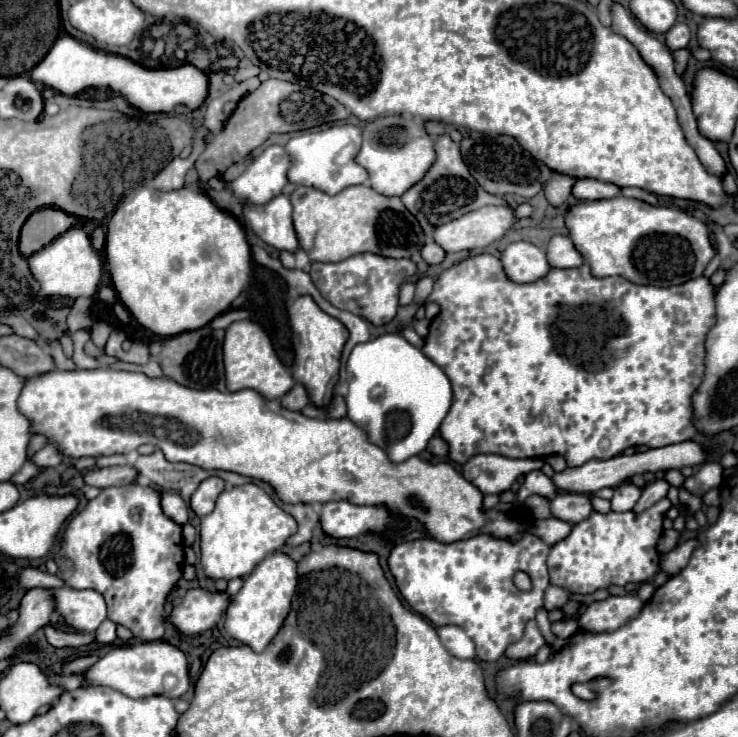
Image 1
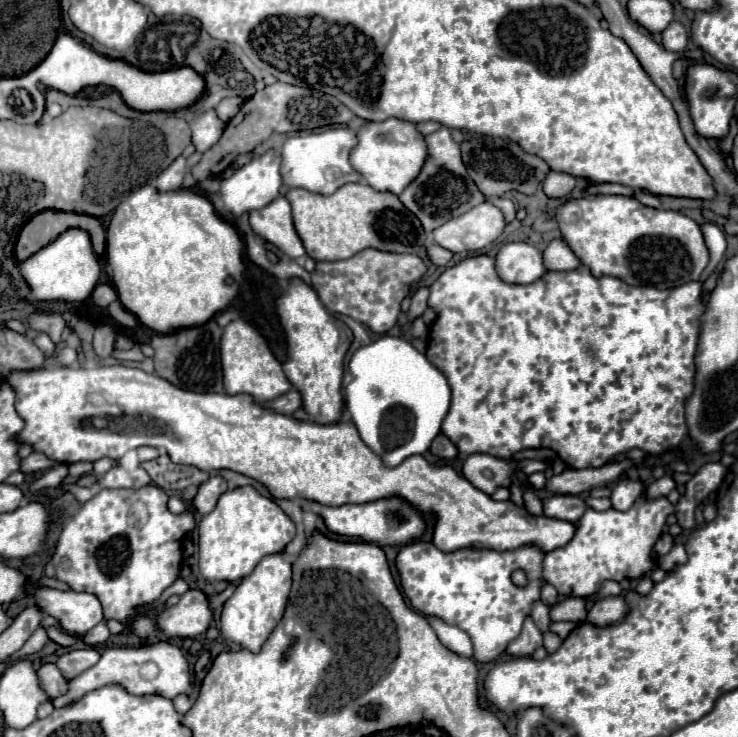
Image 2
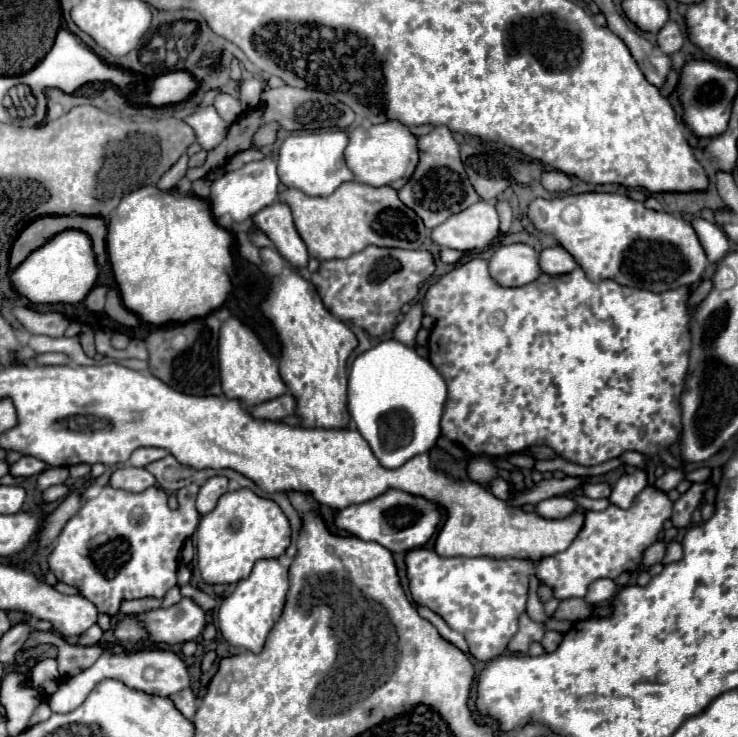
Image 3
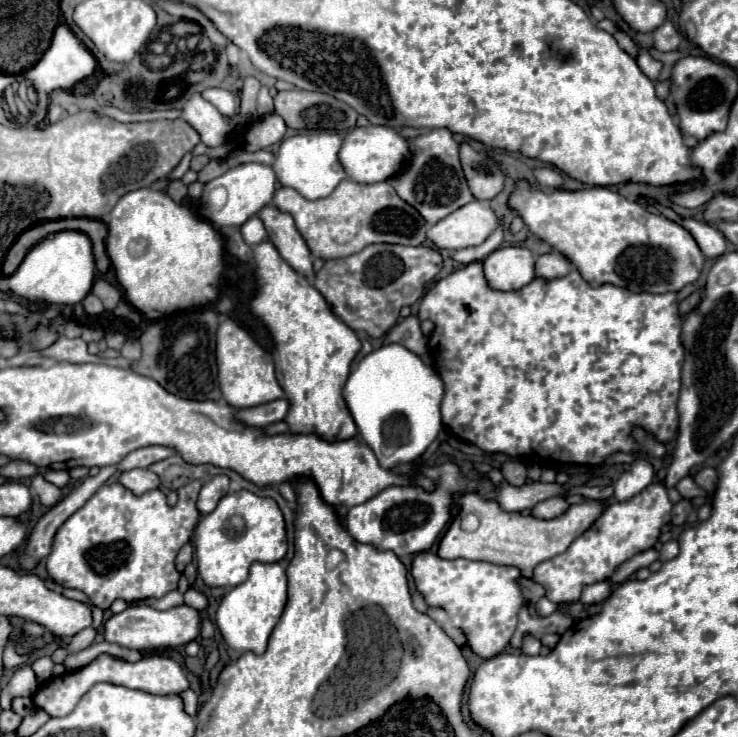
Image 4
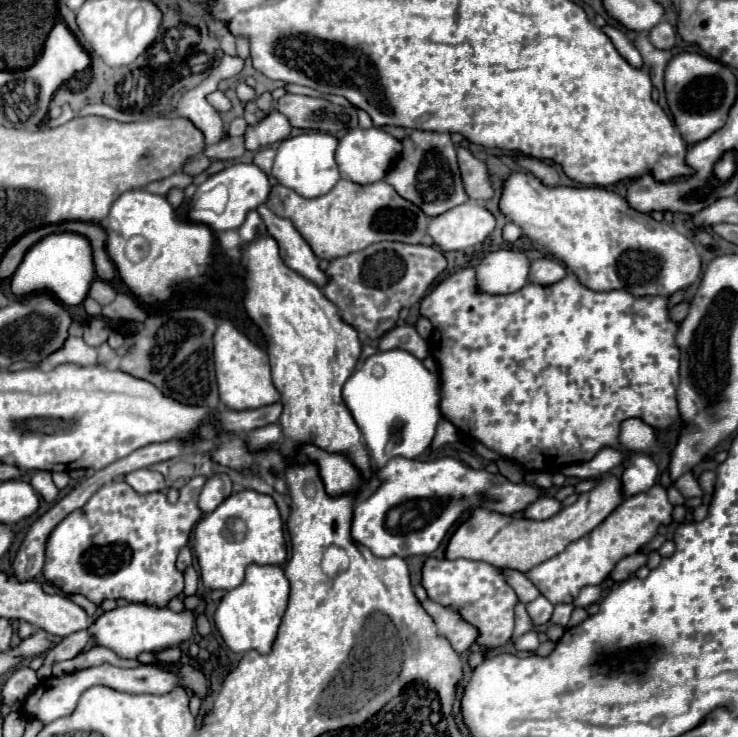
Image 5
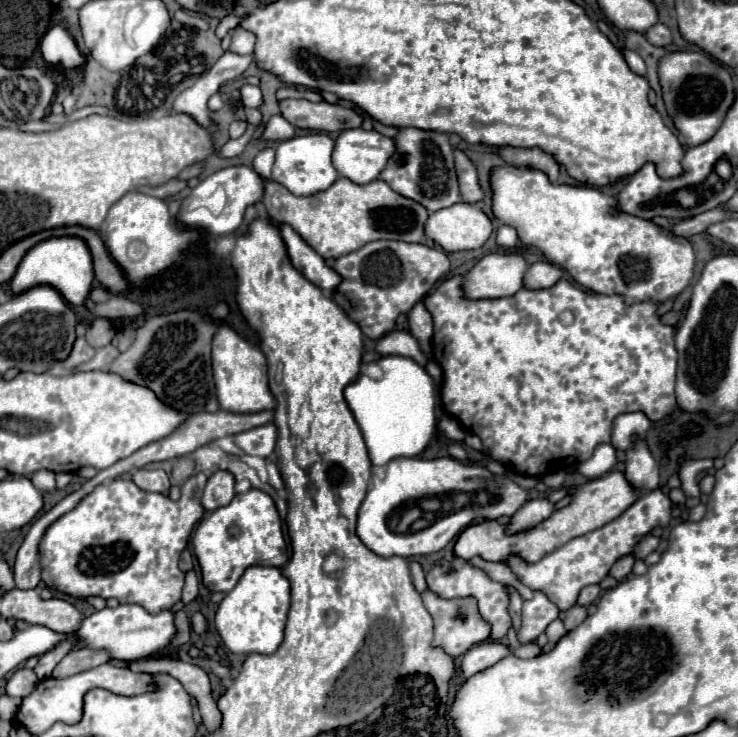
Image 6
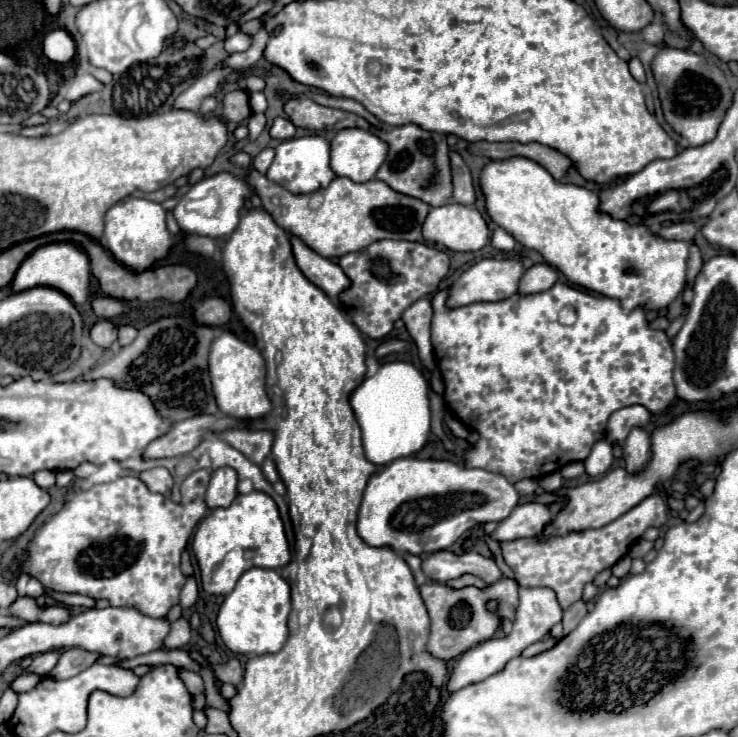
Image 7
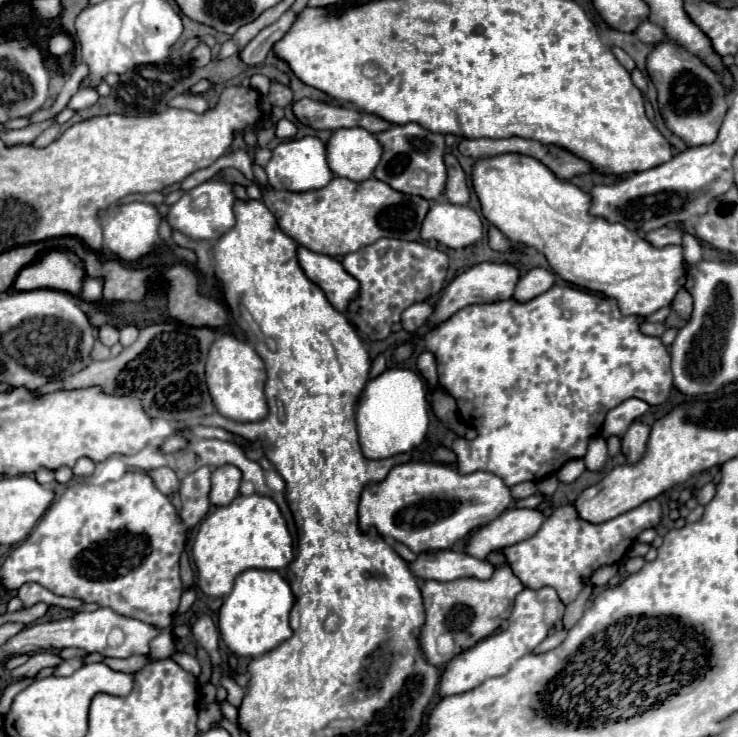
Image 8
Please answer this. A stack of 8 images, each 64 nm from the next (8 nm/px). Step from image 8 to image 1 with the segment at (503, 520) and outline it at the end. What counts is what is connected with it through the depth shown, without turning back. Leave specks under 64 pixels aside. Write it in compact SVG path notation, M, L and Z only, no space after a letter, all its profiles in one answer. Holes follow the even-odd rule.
M560 492L556 494L556 498L550 500L550 512L554 518L560 518L570 524L578 524L590 516L592 504L590 504L590 498L584 494Z

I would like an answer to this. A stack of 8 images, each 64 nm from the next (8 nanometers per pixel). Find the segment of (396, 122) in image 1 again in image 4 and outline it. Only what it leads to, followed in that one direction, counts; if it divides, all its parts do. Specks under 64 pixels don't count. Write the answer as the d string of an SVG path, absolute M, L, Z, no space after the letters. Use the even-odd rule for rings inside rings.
M368 126L368 128L354 128L344 136L342 148L340 148L340 164L346 170L348 178L360 184L376 184L384 182L392 176L396 176L402 166L408 162L408 142L400 138L392 128L388 126Z

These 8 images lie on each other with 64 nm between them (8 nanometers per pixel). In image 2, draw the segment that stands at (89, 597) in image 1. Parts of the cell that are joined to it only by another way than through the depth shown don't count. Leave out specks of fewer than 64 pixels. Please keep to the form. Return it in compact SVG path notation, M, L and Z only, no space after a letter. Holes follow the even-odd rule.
M44 586L36 592L36 596L30 598L30 602L44 614L56 618L62 630L70 632L72 636L84 636L104 620L98 598L88 592L60 592Z

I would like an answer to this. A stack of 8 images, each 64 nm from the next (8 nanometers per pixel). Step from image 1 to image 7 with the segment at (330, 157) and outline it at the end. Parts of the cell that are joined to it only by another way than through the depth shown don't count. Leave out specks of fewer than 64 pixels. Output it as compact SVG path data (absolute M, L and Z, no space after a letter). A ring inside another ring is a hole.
M304 136L304 138L292 138L284 140L276 146L274 162L270 164L266 178L280 184L292 194L310 194L320 188L326 188L336 174L330 168L330 144L322 136Z

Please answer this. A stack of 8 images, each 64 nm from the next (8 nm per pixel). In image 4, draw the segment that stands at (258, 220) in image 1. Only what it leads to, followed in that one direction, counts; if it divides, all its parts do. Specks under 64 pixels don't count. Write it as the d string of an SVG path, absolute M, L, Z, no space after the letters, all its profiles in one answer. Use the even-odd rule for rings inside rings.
M264 206L258 212L260 220L266 226L270 242L278 248L280 256L300 274L312 278L314 268L312 268L312 254L300 236L300 232L294 226L294 220L290 214L280 212L274 206Z

